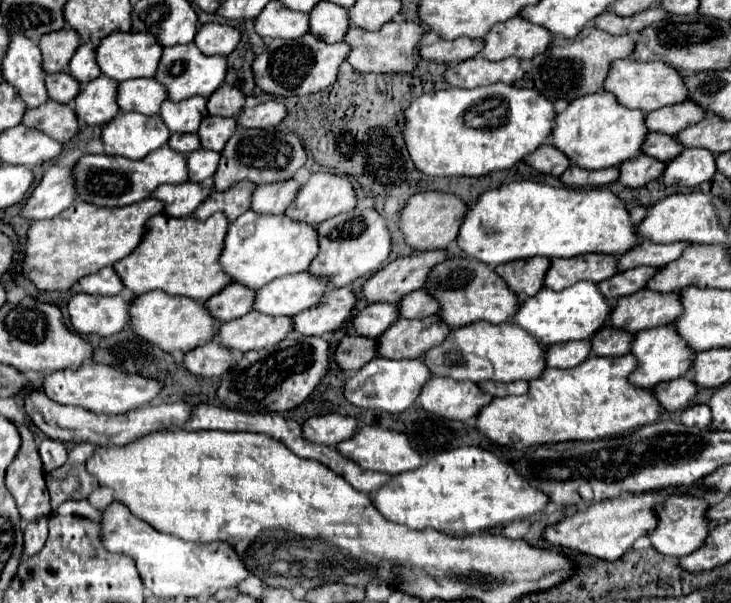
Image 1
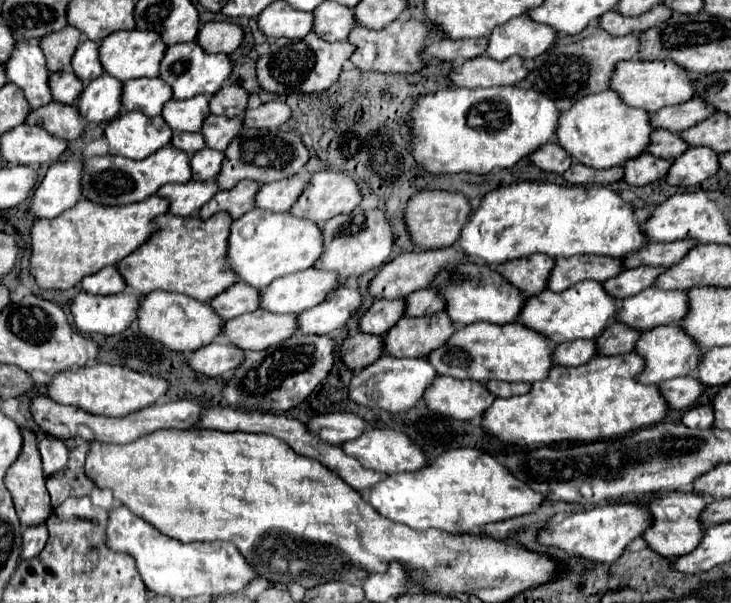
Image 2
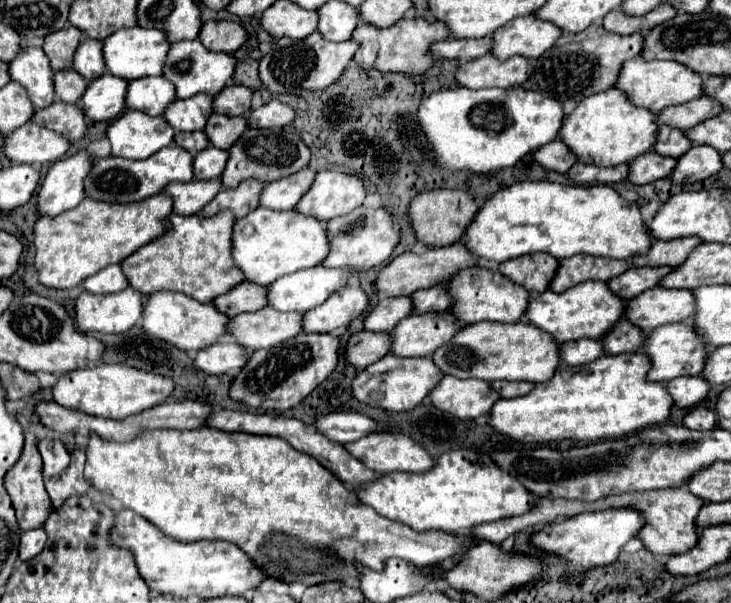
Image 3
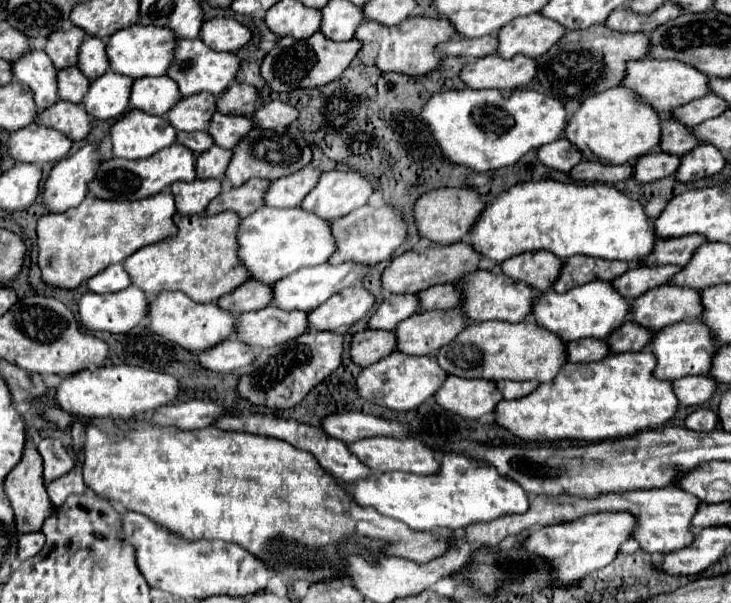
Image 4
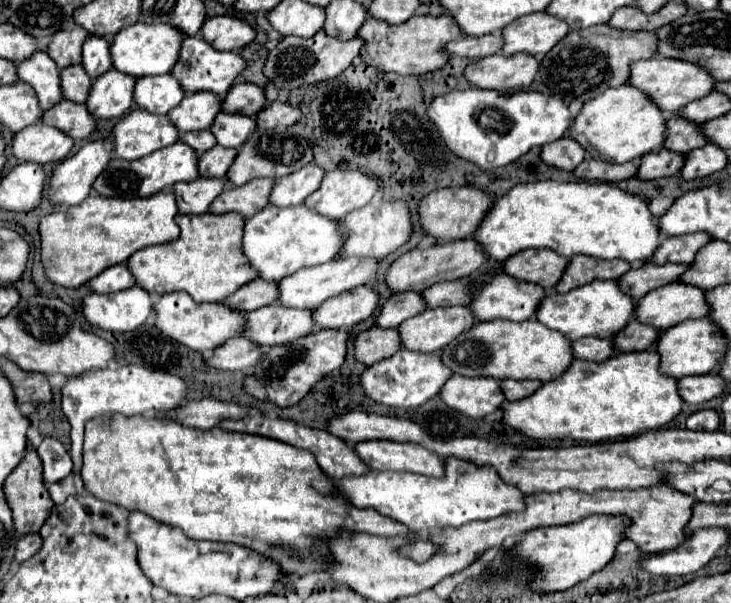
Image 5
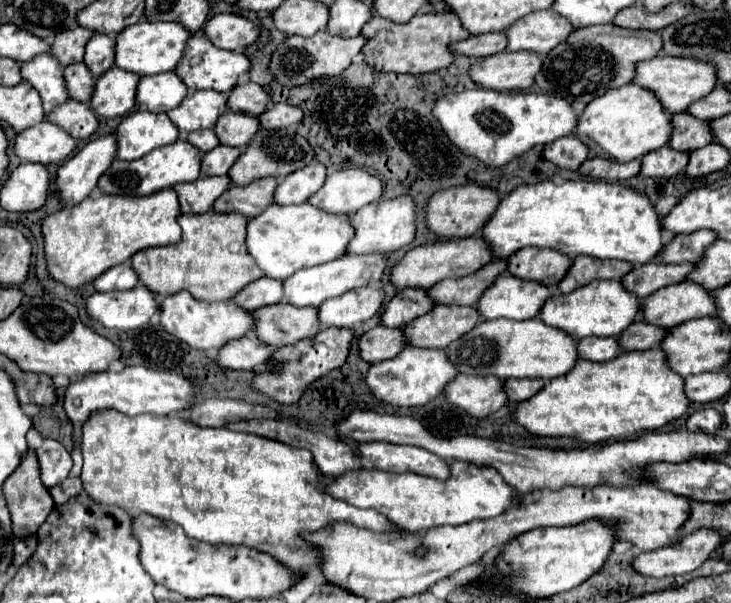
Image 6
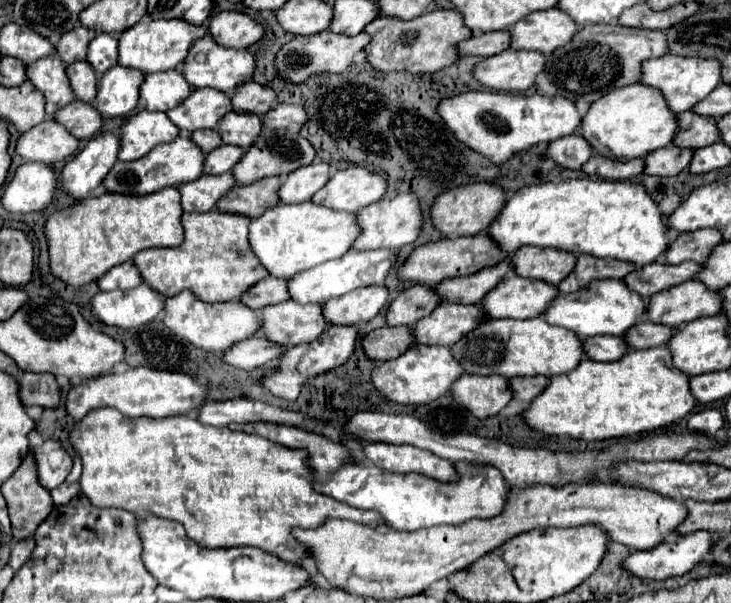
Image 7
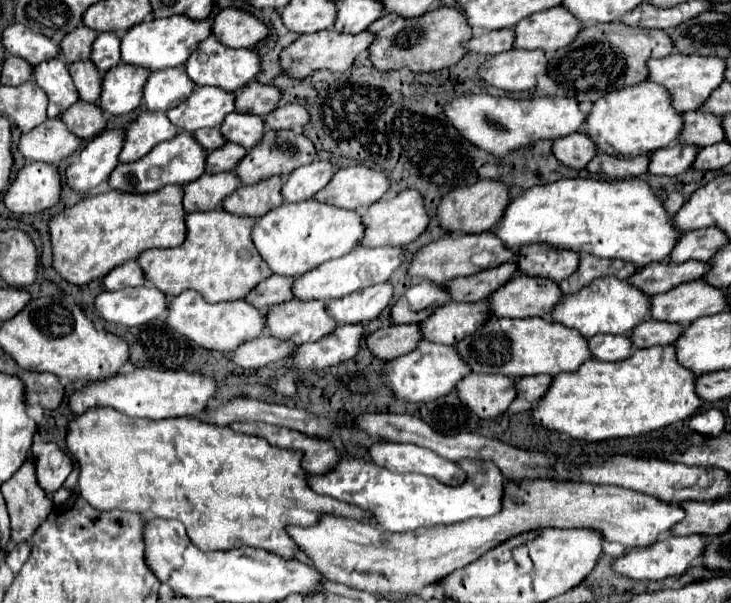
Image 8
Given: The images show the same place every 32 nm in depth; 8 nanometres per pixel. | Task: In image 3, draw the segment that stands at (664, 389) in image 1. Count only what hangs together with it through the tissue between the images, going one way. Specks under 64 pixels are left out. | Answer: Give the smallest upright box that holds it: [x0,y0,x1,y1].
[664,376,710,408]

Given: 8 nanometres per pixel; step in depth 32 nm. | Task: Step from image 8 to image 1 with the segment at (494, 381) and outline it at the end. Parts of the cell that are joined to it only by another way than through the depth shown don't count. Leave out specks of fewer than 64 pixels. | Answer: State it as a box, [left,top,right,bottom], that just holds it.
[418,378,492,420]

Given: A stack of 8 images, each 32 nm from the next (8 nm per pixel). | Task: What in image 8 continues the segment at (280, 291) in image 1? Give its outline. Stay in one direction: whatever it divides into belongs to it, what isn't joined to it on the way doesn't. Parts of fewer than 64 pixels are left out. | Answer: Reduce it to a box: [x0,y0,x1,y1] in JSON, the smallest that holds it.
[292,248,402,300]

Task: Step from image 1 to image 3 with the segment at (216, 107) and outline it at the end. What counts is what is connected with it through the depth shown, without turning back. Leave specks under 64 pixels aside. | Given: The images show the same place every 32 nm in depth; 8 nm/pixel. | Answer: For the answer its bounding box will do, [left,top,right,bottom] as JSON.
[212,84,252,116]

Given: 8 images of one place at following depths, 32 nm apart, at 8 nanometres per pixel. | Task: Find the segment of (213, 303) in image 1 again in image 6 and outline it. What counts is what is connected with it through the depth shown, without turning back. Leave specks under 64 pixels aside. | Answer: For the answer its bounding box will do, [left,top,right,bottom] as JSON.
[234,278,282,310]

